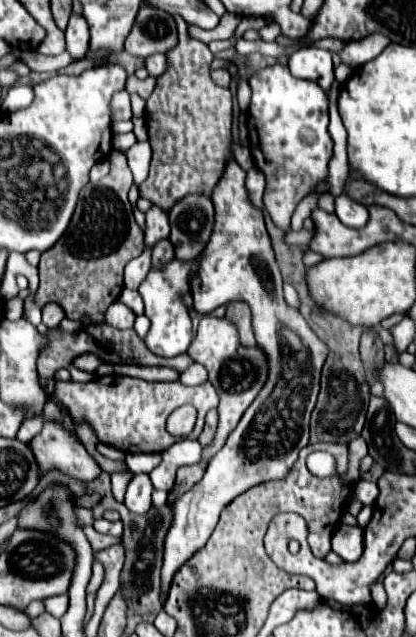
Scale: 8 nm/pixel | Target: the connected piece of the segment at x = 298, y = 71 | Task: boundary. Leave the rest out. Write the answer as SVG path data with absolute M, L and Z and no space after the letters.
M306 47L296 51L288 61L290 73L298 79L308 79L318 83L324 91L330 91L334 81L334 67L332 67L332 53L326 49Z

